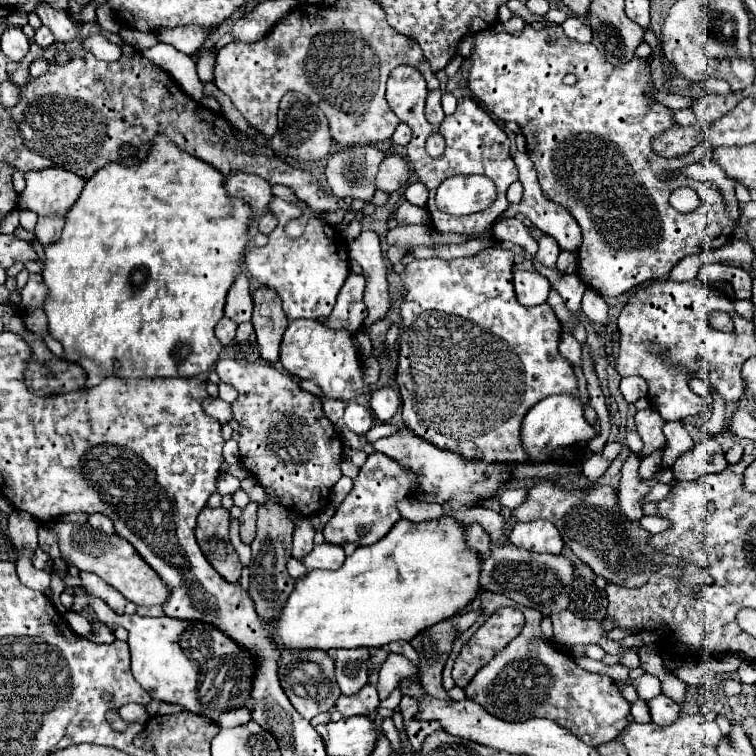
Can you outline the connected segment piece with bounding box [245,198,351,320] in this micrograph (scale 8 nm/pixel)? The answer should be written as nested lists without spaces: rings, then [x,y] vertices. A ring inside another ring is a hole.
[[[273,198],[269,212],[277,216],[279,226],[269,234],[269,244],[265,248],[251,248],[245,254],[245,268],[251,272],[253,278],[257,278],[261,286],[277,290],[289,320],[327,318],[335,306],[339,290],[343,288],[351,272],[345,238],[339,234],[335,226],[327,224],[321,218],[309,218],[305,232],[299,238],[287,238],[283,232],[285,224],[293,218],[299,218],[301,208],[281,198]]]

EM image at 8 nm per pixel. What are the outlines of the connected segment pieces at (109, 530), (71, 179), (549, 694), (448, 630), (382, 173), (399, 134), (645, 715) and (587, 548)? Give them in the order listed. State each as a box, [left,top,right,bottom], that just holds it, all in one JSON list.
[[89,512,115,534],[19,168,85,216],[463,606,629,746],[411,620,455,700],[377,154,413,192],[391,124,411,146],[631,700,651,722],[513,480,675,588]]

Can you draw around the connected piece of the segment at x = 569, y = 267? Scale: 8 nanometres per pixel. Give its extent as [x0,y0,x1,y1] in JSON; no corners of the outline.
[557,252,577,272]

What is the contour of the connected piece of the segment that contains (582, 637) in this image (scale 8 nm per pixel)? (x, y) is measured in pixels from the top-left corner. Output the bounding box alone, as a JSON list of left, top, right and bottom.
[551,612,621,654]

